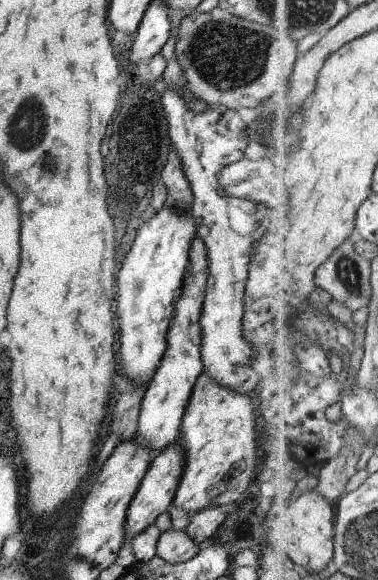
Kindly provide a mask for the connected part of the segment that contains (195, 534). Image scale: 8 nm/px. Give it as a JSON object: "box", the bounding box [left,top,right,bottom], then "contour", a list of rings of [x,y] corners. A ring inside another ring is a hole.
{"box":[184,507,226,546],"contour":[[[206,507],[191,515],[190,523],[184,529],[186,537],[194,545],[203,546],[215,534],[216,529],[226,519],[226,513],[220,507]]]}

